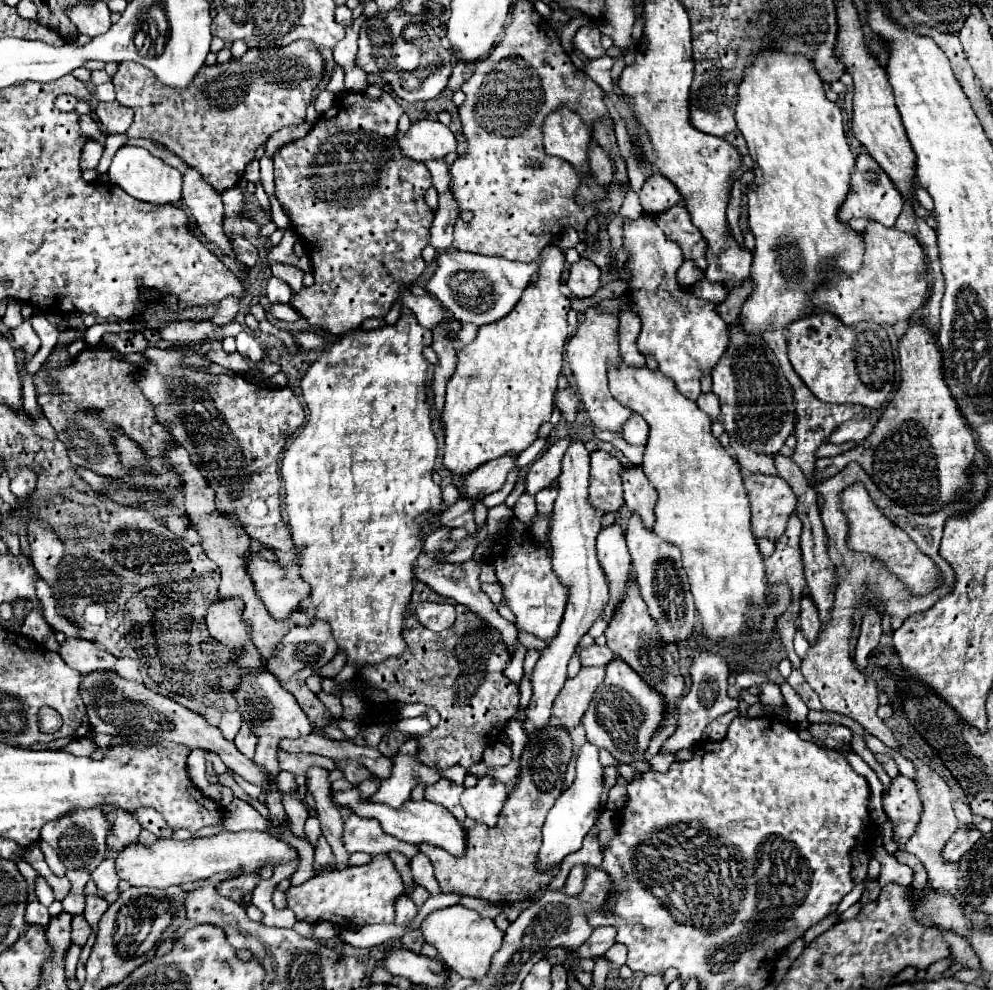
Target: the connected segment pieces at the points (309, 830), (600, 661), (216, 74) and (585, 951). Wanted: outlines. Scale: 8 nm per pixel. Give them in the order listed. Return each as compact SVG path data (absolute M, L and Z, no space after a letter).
M308 817L308 821L306 821L306 837L308 837L308 841L312 843L312 845L316 845L316 841L318 841L318 837L320 837L320 823L318 823L318 819L316 817Z
M592 645L588 649L582 649L578 647L576 649L576 655L580 657L580 663L582 667L594 667L594 665L608 665L608 661L614 657L614 653L604 645Z
M298 39L278 49L248 49L240 59L222 65L204 65L186 89L172 89L154 79L146 67L126 61L114 75L116 101L134 109L136 117L128 137L144 137L164 145L196 169L218 193L234 187L244 177L244 167L256 149L282 127L300 125L312 91L322 81L324 59L316 45Z
M598 927L592 931L592 935L586 939L586 943L578 947L576 955L580 959L596 959L614 945L614 937L616 937L614 927Z

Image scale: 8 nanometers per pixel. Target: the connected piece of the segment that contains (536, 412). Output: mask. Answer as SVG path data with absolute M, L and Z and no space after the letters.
M548 245L540 255L538 283L528 285L522 293L518 305L508 313L506 319L496 321L494 325L484 325L478 331L478 337L464 345L458 353L458 363L454 375L446 385L446 401L442 411L444 427L444 459L442 465L450 473L468 475L476 467L504 457L520 455L538 439L540 425L550 421L554 409L554 393L558 387L558 375L562 371L562 355L568 343L568 323L566 315L570 311L570 299L560 291L560 275L564 269L564 253L558 247Z

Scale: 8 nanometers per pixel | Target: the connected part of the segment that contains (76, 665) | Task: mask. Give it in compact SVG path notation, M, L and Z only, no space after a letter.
M68 637L60 643L58 655L68 663L72 669L80 673L90 673L98 669L114 669L114 655L104 649L98 649L92 641L80 637Z

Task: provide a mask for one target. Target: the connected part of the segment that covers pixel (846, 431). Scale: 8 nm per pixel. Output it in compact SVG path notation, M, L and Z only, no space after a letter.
M850 419L842 425L836 427L836 431L826 439L826 443L846 443L846 441L856 441L862 443L866 439L866 435L872 433L872 423L868 419Z

